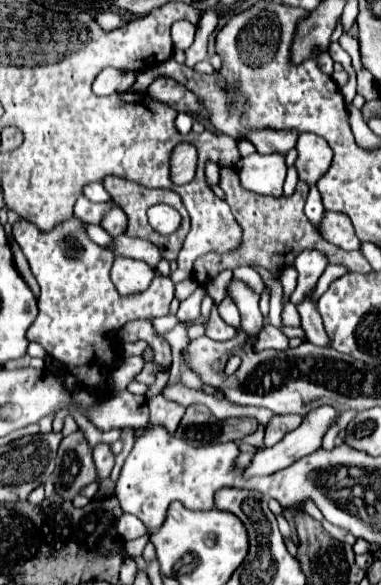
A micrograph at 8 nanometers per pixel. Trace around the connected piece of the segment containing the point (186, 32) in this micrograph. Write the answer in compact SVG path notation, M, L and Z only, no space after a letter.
M177 21L171 29L171 37L173 37L173 45L177 49L187 49L193 43L195 27L189 21Z

